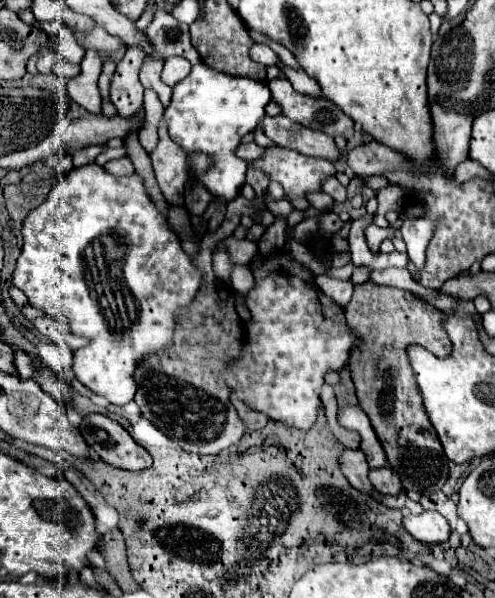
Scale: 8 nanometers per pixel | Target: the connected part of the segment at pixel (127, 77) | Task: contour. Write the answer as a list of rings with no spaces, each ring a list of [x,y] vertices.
[[[140,47],[128,49],[110,81],[110,101],[116,105],[122,117],[130,117],[138,111],[138,107],[142,107],[144,87],[138,81],[138,71],[144,57],[146,53]]]

